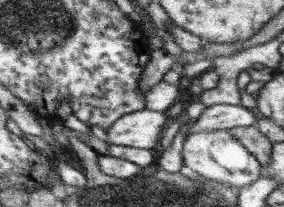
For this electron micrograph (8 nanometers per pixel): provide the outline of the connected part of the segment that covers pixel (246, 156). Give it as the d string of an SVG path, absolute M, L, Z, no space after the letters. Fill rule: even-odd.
M225 130L194 132L188 135L184 143L183 157L186 170L234 188L239 189L244 185L254 183L259 178L261 167L259 161L240 144L239 140Z

